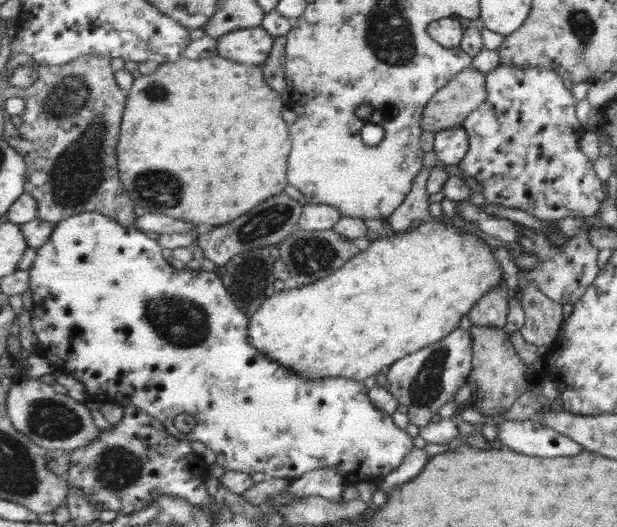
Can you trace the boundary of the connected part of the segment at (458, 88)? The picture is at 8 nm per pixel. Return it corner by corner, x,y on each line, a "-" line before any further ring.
468,67
460,71
445,87
442,87
424,109
423,128
434,134
451,127
460,127
472,114
479,110
488,99
487,73
479,71
476,67

